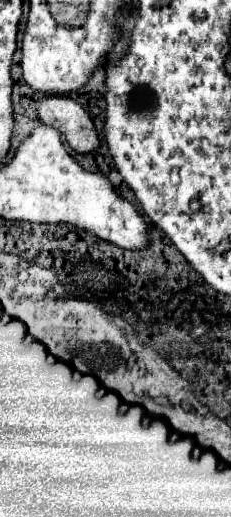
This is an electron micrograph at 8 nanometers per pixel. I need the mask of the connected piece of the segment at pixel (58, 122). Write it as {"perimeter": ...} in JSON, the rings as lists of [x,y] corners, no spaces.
{"perimeter":[[[41,97],[37,101],[39,119],[55,127],[75,153],[95,153],[99,135],[89,113],[69,97]]]}

